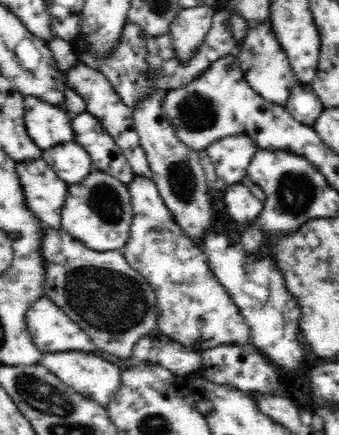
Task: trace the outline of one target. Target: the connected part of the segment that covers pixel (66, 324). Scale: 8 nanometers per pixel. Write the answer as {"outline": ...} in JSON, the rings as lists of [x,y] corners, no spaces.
{"outline":[[[46,297],[32,303],[26,311],[26,327],[42,353],[56,351],[94,352],[102,357],[106,353],[98,351],[90,337],[76,325],[61,307]]]}

